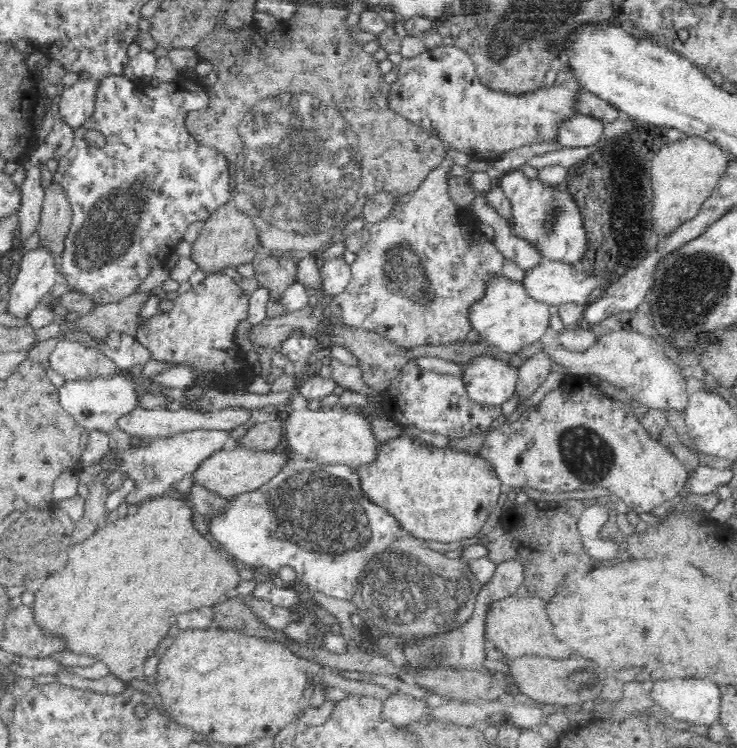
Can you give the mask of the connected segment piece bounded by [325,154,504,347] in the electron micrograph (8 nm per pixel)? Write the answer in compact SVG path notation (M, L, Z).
M447 154L416 190L396 199L388 217L372 223L368 242L356 252L357 257L350 264L350 282L344 291L334 296L326 307L325 315L339 324L390 337L406 347L448 345L466 340L466 335L472 329L468 307L481 297L485 280L490 275L502 274L504 257L494 246L492 238L481 232L481 224L476 224L471 213L459 209L449 196L452 166L454 159Z

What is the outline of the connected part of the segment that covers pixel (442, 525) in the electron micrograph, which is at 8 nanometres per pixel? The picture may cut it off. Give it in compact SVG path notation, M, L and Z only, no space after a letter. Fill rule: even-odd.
M393 438L378 446L376 454L376 460L356 468L364 494L386 507L404 530L427 542L460 542L480 532L505 490L492 463L478 451L464 452L422 444L420 439Z

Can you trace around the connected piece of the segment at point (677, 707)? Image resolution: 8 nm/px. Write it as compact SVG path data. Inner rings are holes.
M706 678L656 680L652 698L670 714L688 714L686 721L696 725L718 722L720 688Z

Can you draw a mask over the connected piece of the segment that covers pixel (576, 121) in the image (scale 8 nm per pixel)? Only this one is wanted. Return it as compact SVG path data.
M584 114L572 119L561 127L560 137L556 143L563 147L574 148L592 146L600 141L606 126L604 121Z

